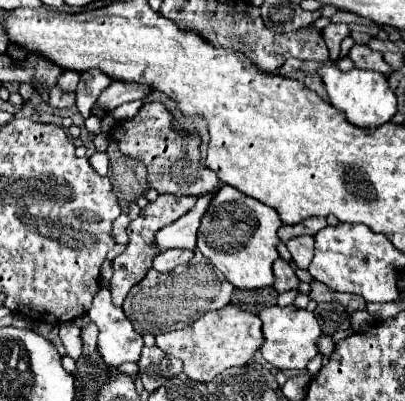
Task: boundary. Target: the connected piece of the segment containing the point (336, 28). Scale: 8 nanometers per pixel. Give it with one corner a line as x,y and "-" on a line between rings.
329,24
321,34
329,48
331,60
337,60
339,52
341,52
341,42
349,36
349,26
347,24

